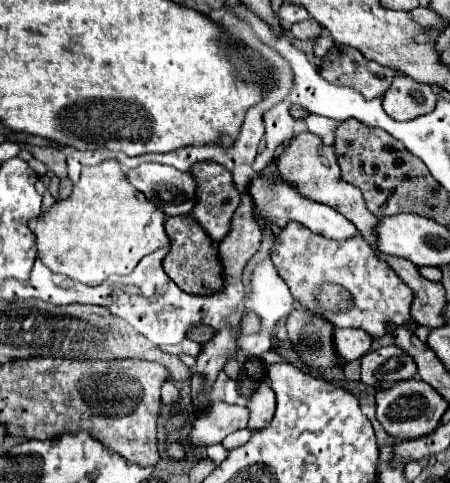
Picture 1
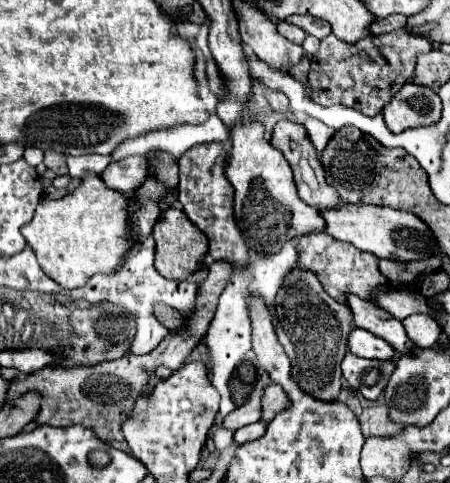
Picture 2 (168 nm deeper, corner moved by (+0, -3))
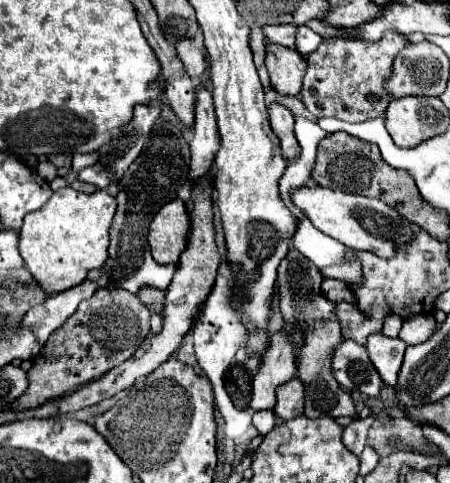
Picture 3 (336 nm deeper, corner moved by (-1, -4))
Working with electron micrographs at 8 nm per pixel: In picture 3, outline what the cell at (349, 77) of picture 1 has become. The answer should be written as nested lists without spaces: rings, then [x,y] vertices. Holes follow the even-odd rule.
[[[385,33],[385,37],[373,45],[361,41],[323,41],[317,51],[307,57],[307,71],[303,79],[301,101],[313,117],[337,117],[349,123],[383,117],[391,97],[385,93],[383,81],[393,71],[393,57],[409,45],[399,33]]]

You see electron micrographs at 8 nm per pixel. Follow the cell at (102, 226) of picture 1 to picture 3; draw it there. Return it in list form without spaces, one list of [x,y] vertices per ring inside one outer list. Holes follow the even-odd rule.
[[[65,187],[55,191],[41,209],[25,215],[19,231],[19,253],[45,293],[71,289],[83,281],[89,269],[101,269],[105,265],[115,207],[117,201],[107,191],[97,189],[93,195],[87,195]]]

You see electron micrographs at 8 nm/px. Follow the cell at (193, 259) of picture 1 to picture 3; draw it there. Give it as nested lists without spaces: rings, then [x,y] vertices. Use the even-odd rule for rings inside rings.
[[[175,197],[165,203],[153,217],[149,225],[149,249],[157,263],[177,263],[179,255],[185,249],[189,233],[189,217],[185,203]]]

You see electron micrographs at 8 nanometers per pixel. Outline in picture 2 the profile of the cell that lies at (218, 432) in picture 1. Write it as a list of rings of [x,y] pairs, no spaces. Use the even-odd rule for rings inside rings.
[[[258,380],[254,386],[252,396],[246,400],[246,404],[234,408],[222,422],[226,430],[238,430],[242,426],[254,424],[260,420],[260,396],[262,396],[262,382]]]

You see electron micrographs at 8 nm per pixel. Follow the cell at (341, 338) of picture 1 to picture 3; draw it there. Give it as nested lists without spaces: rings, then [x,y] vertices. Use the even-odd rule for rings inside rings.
[[[375,333],[367,341],[367,353],[371,363],[375,365],[377,373],[381,373],[381,379],[385,385],[397,389],[397,375],[401,371],[403,363],[403,353],[405,353],[405,343],[401,339],[391,339],[385,337],[383,333]]]

